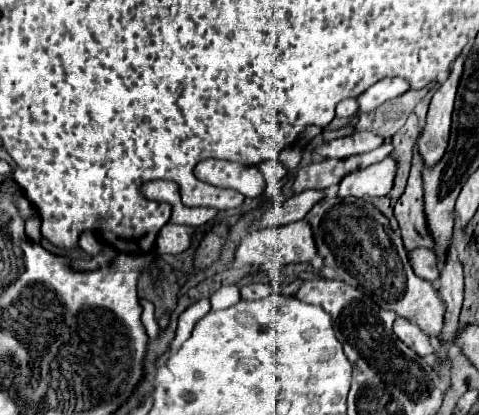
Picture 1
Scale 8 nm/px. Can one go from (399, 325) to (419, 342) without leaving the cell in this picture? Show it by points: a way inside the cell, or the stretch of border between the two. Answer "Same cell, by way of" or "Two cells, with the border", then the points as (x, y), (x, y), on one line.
Same cell, by way of (410, 333)

